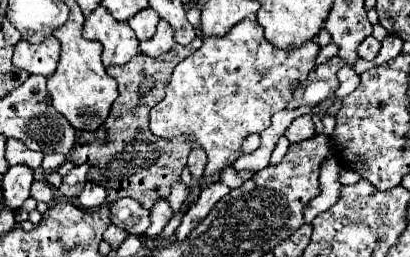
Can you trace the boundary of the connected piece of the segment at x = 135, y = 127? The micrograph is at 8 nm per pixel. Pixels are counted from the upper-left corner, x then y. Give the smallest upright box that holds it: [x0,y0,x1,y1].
[69,36,201,210]

